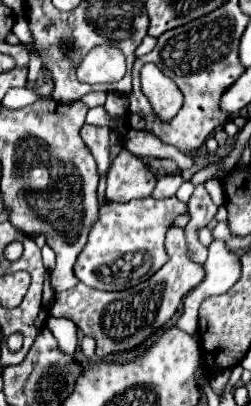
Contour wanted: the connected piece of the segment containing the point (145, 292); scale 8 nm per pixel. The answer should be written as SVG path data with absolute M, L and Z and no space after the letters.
M168 229L165 250L169 256L167 264L161 266L149 280L121 292L101 292L85 284L77 284L67 292L55 294L51 316L69 318L85 336L93 336L97 342L97 358L135 348L157 328L161 328L175 314L187 292L191 292L191 288L203 280L203 266L191 264L191 258L187 256L187 238L183 236L183 229Z

